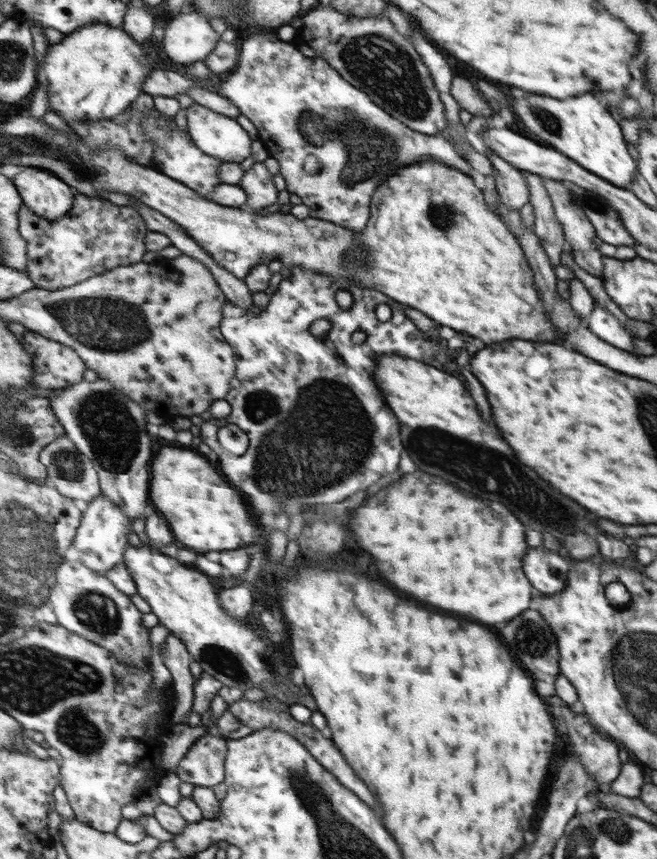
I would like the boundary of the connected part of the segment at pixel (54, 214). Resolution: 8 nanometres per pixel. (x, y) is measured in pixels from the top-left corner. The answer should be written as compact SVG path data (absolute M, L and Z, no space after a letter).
M26 167L16 175L14 182L25 204L48 220L61 220L77 200L77 193L67 181L43 167Z

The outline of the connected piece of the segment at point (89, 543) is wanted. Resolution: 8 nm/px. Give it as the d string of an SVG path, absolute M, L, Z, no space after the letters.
M106 493L85 505L85 517L77 534L76 549L80 560L90 568L102 574L108 574L125 562L126 553L130 548L130 534L134 526L132 519L114 499Z

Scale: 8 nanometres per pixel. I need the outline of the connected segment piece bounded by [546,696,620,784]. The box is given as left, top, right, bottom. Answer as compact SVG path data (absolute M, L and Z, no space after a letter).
M554 696L546 702L550 702L554 716L566 720L568 724L568 734L574 748L571 754L578 754L578 758L584 762L586 770L590 770L590 776L596 782L612 782L620 774L620 758L618 746L610 740L610 736L598 734L582 714L574 716L572 710L560 698Z

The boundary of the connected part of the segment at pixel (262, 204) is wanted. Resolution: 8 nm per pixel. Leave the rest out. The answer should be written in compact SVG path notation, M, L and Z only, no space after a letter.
M264 161L255 163L246 172L246 176L240 185L248 193L247 206L250 210L268 208L268 206L280 202L280 190L276 186L274 174L270 172L270 168L264 164Z

